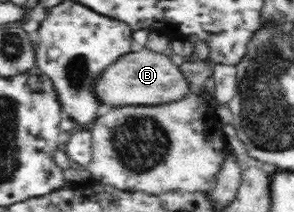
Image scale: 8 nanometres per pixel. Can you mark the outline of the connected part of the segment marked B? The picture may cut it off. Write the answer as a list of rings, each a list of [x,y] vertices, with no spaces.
[[[145,46],[138,52],[122,54],[116,62],[104,68],[91,82],[91,96],[102,106],[144,106],[178,100],[187,92],[187,82],[179,67],[170,61],[170,57],[148,50]]]

